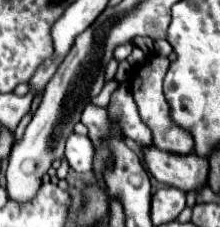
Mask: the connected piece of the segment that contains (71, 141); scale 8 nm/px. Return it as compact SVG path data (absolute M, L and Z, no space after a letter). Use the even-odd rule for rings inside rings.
M72 133L66 141L66 159L76 173L90 173L94 167L94 145L88 137Z

